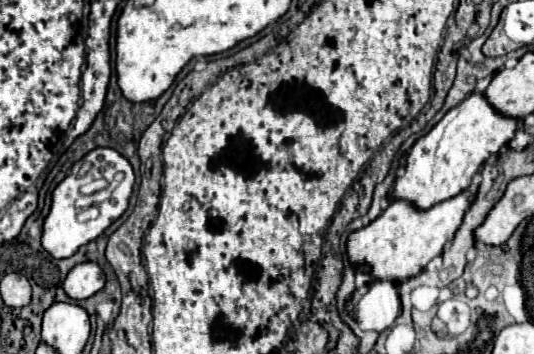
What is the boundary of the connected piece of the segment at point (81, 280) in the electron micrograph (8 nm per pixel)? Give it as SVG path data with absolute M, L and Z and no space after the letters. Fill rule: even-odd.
M91 260L75 264L63 282L67 296L73 300L89 298L95 292L99 292L103 286L105 286L105 274L99 268L99 264Z

